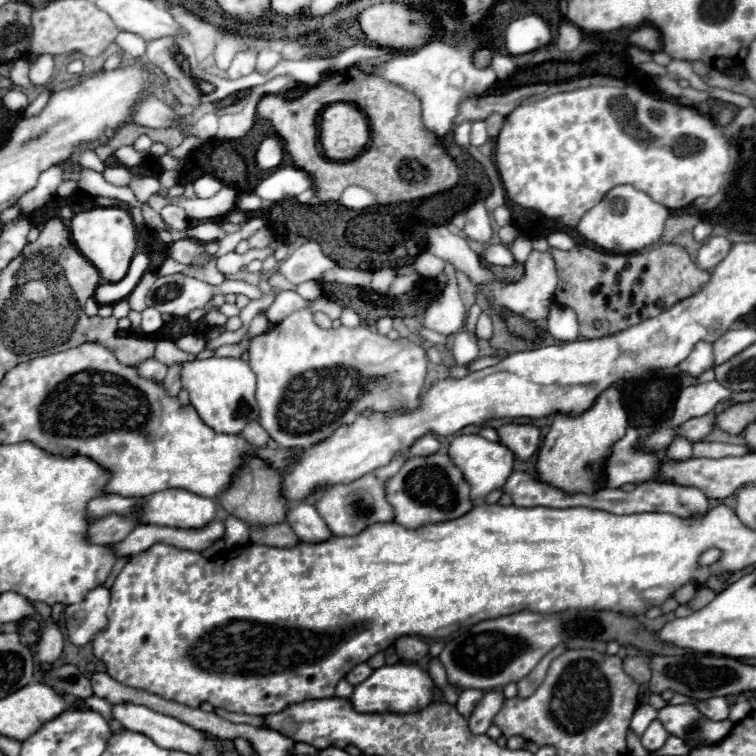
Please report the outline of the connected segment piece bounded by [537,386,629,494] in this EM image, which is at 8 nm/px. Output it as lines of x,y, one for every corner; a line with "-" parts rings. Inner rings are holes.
611,386
603,390
595,404
577,416
565,416
555,414
551,428
541,444
539,450
539,462
537,472
539,480
549,482
555,488
561,488
569,494
573,492
593,492
597,490
597,474
603,470
603,462
609,456
611,446
625,436
627,430
627,414
621,402
621,390
619,386
-
591,466
591,468
587,468

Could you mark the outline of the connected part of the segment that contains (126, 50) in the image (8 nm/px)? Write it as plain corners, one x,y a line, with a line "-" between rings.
121,32
115,42
123,50
123,54
129,58
143,58
145,56
147,42
141,36
135,36
131,32

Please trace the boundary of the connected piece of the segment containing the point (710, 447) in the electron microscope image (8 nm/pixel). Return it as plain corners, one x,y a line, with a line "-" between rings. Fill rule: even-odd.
697,442
693,446
695,458
723,458
723,456
743,456
749,448
735,444
719,444
719,442

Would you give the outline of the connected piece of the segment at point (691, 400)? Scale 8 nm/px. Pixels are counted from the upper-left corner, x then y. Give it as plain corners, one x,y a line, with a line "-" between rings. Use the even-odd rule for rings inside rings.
707,382
707,384
695,384
687,386
681,390
679,400
675,404
675,414
673,414
673,426
679,426
681,422
693,418
693,416
703,416
715,408
717,402
729,400
731,392
723,388
719,382

